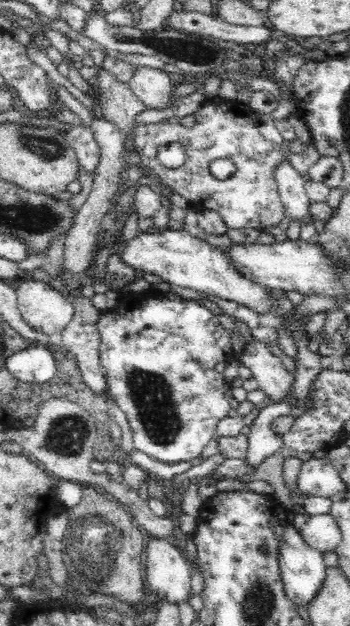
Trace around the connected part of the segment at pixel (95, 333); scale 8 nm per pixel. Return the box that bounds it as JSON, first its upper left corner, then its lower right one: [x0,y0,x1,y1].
[58,292,108,397]

